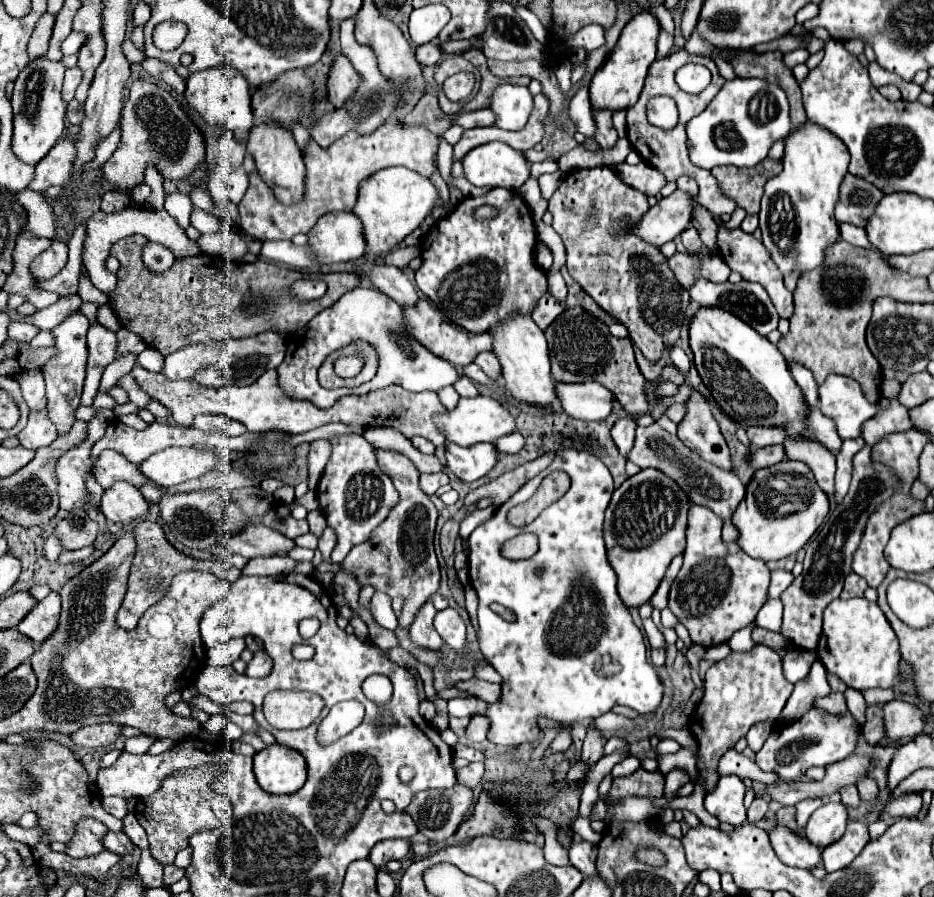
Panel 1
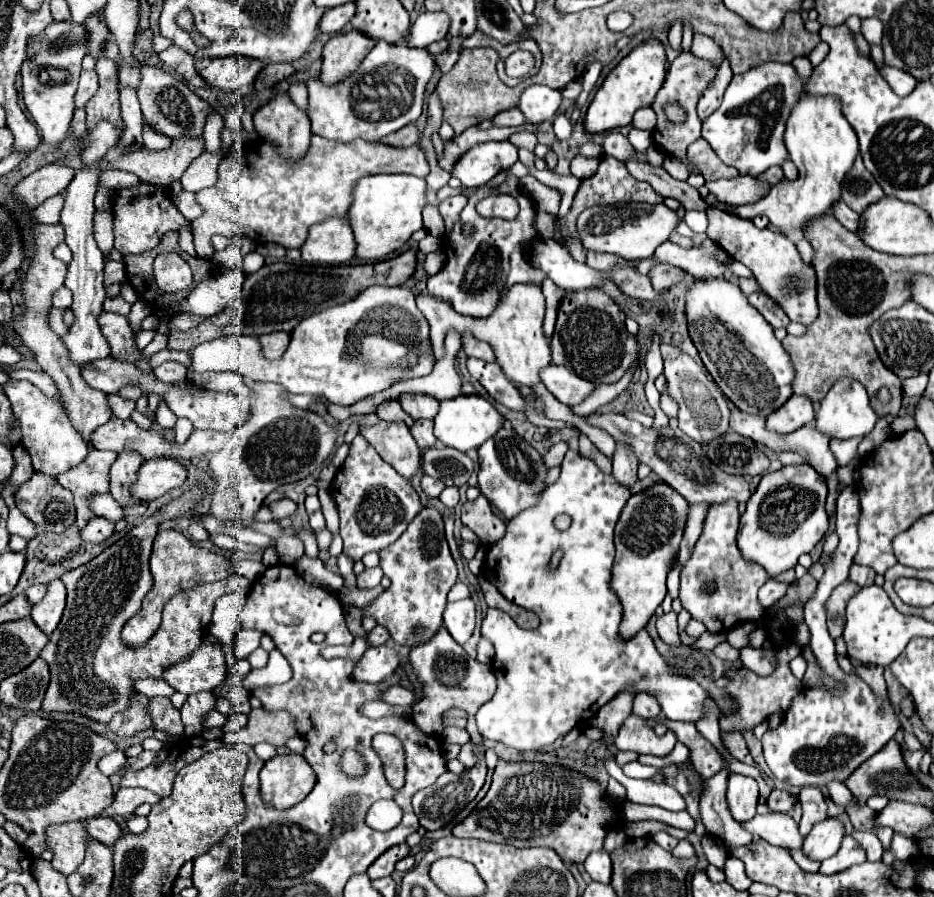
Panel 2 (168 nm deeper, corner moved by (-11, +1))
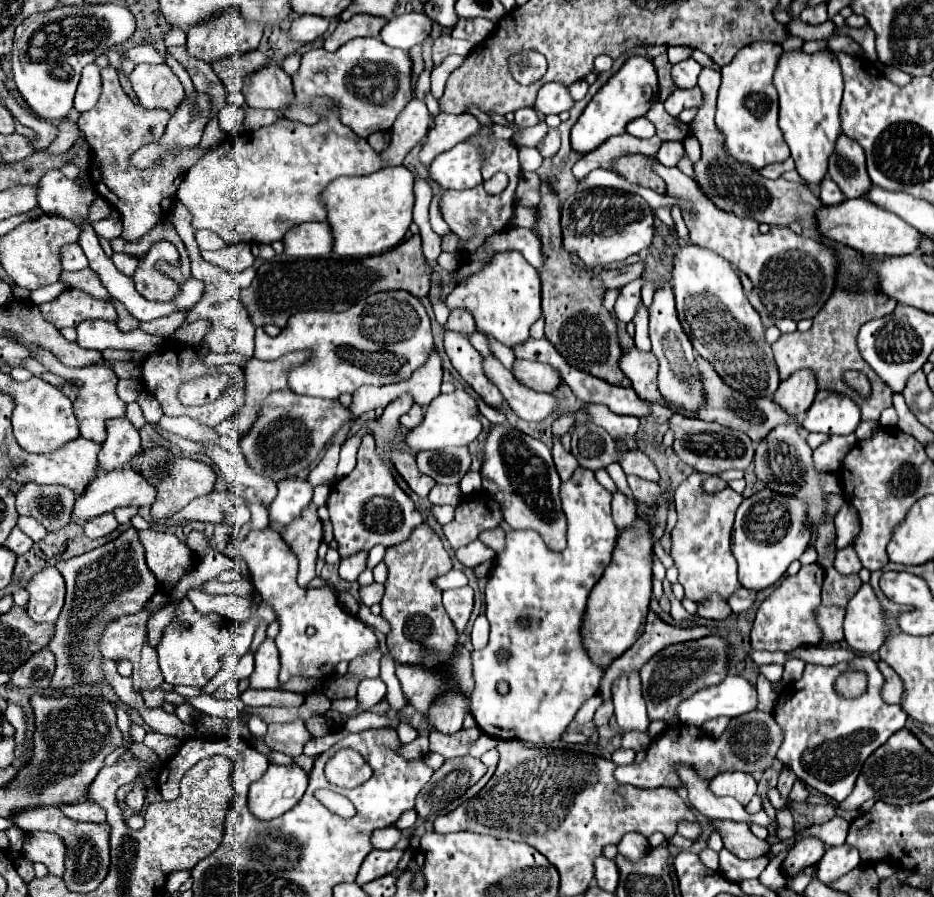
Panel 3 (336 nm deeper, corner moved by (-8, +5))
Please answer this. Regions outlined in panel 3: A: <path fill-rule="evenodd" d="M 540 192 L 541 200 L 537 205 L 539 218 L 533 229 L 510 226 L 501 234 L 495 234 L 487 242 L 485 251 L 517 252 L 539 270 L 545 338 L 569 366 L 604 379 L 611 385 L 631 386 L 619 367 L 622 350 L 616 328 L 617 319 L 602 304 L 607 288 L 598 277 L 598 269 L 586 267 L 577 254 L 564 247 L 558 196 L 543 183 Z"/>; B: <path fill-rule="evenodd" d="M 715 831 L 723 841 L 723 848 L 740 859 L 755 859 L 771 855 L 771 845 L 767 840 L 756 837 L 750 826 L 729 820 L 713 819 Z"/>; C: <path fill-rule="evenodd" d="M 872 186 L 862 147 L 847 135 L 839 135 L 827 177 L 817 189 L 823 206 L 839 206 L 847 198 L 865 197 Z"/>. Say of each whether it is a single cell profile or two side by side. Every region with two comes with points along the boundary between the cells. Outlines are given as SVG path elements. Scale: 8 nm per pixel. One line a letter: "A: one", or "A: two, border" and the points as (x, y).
A: two, border (532, 229), (539, 235), (542, 243), (543, 267), (539, 270)
B: one
C: two, border (827, 176), (831, 178), (846, 198)

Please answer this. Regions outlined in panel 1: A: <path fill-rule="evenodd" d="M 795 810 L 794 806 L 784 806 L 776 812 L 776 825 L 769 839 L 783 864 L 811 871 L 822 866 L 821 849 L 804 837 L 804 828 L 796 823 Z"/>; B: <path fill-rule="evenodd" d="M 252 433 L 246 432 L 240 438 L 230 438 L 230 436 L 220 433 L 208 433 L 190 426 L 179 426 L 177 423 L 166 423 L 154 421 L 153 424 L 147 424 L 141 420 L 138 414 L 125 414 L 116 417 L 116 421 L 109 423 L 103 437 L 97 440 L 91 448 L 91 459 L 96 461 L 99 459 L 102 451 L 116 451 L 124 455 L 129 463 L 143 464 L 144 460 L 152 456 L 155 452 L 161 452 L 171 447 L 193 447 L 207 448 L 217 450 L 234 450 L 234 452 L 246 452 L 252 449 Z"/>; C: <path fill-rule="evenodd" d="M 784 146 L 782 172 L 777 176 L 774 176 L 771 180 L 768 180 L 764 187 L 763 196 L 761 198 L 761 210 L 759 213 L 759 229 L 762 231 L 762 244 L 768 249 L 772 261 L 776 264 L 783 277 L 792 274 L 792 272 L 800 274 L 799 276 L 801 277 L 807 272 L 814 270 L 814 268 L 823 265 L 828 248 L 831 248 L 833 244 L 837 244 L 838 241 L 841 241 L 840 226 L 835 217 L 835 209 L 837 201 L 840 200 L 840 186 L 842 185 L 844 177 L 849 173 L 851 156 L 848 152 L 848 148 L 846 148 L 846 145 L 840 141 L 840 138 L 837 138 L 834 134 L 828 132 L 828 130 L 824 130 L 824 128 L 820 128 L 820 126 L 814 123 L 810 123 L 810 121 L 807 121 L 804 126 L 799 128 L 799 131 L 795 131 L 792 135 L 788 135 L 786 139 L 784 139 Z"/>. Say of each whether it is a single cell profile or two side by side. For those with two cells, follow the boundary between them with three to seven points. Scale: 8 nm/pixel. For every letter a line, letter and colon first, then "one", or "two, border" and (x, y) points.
A: two, border (775, 827), (779, 825), (796, 834), (803, 834)
B: two, border (116, 420), (138, 430), (143, 429), (149, 424)
C: one

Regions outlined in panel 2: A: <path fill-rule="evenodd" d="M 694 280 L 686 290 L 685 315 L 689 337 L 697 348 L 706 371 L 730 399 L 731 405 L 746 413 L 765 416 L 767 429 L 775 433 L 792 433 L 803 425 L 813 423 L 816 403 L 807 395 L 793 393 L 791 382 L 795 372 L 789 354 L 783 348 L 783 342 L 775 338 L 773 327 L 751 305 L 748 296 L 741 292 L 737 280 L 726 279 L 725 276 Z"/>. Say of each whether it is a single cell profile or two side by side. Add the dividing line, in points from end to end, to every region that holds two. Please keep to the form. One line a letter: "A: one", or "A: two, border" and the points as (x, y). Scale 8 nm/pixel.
A: two, border (793, 393), (779, 407), (766, 418)

